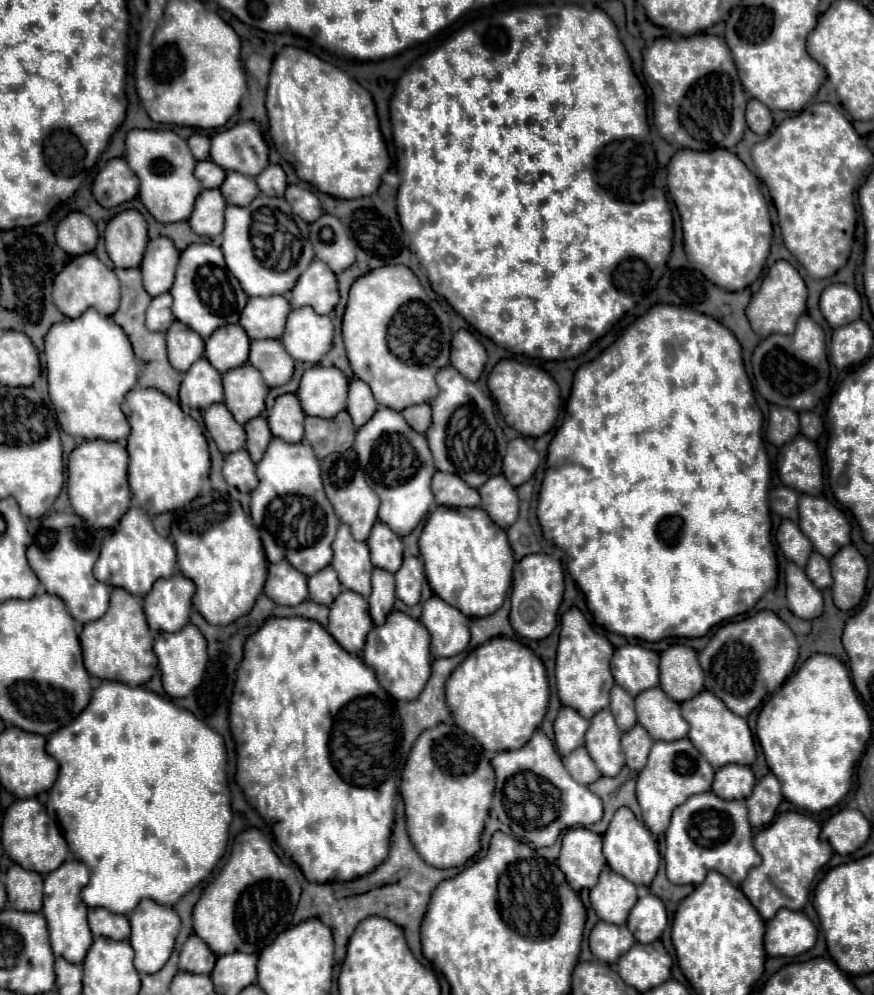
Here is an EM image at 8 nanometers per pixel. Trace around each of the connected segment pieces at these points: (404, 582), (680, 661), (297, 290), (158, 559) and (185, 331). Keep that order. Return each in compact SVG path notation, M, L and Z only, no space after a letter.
M404 558L402 570L396 574L396 596L408 604L414 606L420 602L420 592L422 592L422 582L424 582L424 564L420 558Z
M674 644L660 654L660 688L674 702L686 702L704 688L704 672L696 652Z
M314 260L298 278L288 300L292 306L314 306L318 314L330 314L340 300L336 274L324 262Z
M138 506L130 508L114 532L104 538L100 558L94 566L94 576L110 586L124 588L134 596L146 596L158 578L170 578L176 570L176 548L170 540L154 530L152 518Z
M174 320L166 332L168 360L178 372L186 372L196 360L204 356L204 340L186 324Z

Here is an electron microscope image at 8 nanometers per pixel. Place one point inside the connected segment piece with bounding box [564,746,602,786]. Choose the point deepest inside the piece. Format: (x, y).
(581, 767)

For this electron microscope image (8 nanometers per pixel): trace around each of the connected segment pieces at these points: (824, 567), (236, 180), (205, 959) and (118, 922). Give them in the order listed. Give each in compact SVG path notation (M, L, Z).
M812 552L810 562L806 566L806 576L814 582L818 588L828 588L832 584L832 574L830 574L830 562L822 558L822 554Z
M228 172L226 182L220 186L228 204L234 206L248 206L258 196L258 186L254 178L246 178L238 172Z
M192 934L184 942L180 952L180 970L192 974L210 974L214 962L216 962L214 952L196 934Z
M88 908L88 924L94 936L104 936L110 940L130 938L130 920L120 914L112 914L106 908Z

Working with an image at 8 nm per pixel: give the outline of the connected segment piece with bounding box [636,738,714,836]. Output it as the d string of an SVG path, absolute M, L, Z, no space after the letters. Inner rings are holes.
M688 738L676 742L654 742L648 756L648 764L638 774L636 782L636 796L648 830L654 836L664 834L670 824L674 806L682 804L688 796L708 792L712 788L712 780L714 780L714 768L706 762L706 758L702 758L702 754L692 746Z

